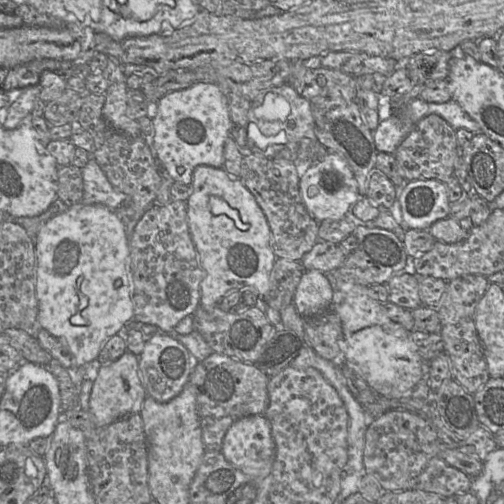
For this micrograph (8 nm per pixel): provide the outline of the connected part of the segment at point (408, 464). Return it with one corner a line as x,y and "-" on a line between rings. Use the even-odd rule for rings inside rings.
389,411
372,420
365,434
363,461
366,473
374,476
384,491
408,487
410,479
419,475
427,463
437,455
436,432
422,417
408,411

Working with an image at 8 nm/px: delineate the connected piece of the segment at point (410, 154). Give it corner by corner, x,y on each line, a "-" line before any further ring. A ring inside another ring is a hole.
430,114
422,118
395,151
400,175
405,182
435,179
444,183
453,176
454,162
460,154
456,130
441,116

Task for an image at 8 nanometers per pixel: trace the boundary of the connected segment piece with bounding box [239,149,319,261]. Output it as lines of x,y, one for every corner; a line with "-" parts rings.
241,149
243,160
239,179
254,196
271,230
271,246
276,258
301,261
318,239
319,222
307,211
300,194
300,177
295,164
283,157
267,157

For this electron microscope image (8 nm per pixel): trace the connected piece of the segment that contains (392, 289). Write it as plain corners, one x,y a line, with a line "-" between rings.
403,271
395,274
387,285
389,302
410,311
421,305
418,275

